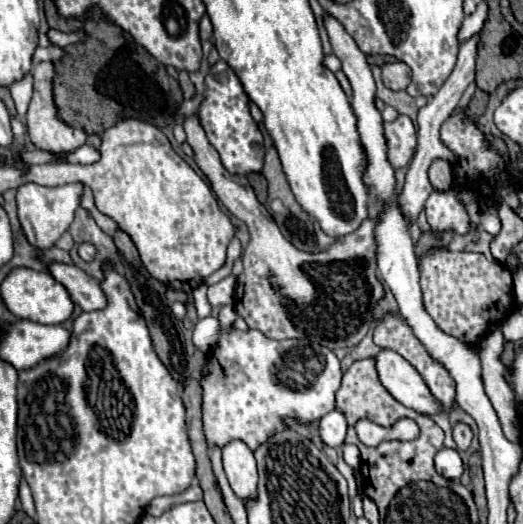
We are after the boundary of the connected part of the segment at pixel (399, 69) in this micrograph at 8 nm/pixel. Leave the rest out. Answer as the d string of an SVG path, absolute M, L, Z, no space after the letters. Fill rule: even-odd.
M406 63L382 65L382 83L392 91L404 91L410 85L410 67Z

